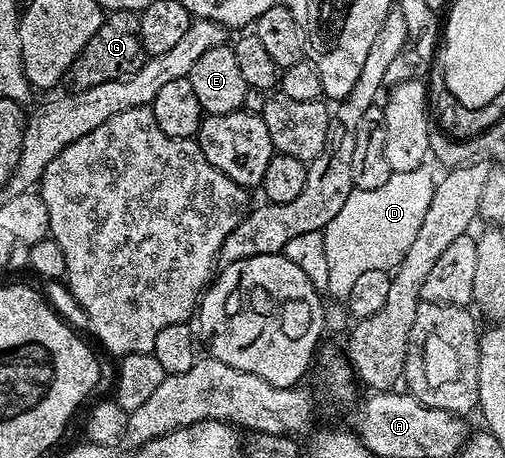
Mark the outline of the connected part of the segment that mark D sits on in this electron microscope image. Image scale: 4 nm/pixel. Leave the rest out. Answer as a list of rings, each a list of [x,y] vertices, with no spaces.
[[[427,168],[413,172],[397,172],[381,184],[381,188],[354,189],[341,207],[341,212],[322,230],[326,259],[329,266],[329,284],[326,290],[339,300],[346,299],[357,276],[370,270],[387,270],[389,264],[397,264],[409,252],[421,220],[433,200],[436,179]]]

